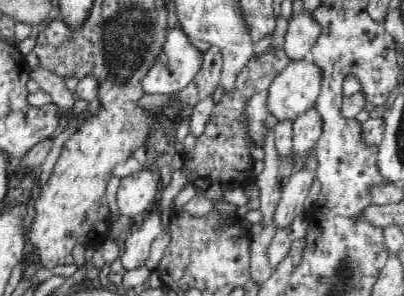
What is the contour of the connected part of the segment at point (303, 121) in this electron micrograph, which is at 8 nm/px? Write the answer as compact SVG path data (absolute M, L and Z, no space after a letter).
M315 106L306 110L293 120L292 154L304 160L313 150L318 138L322 135L323 119L315 110Z

